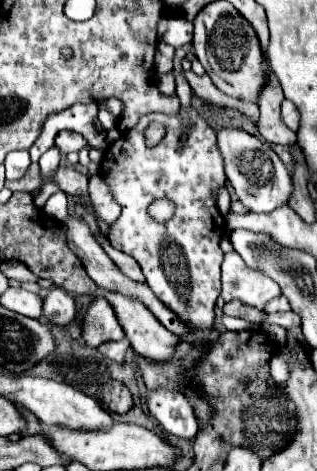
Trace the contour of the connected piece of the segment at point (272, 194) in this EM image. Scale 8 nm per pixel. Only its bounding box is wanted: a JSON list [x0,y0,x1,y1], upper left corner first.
[217,128,293,214]

